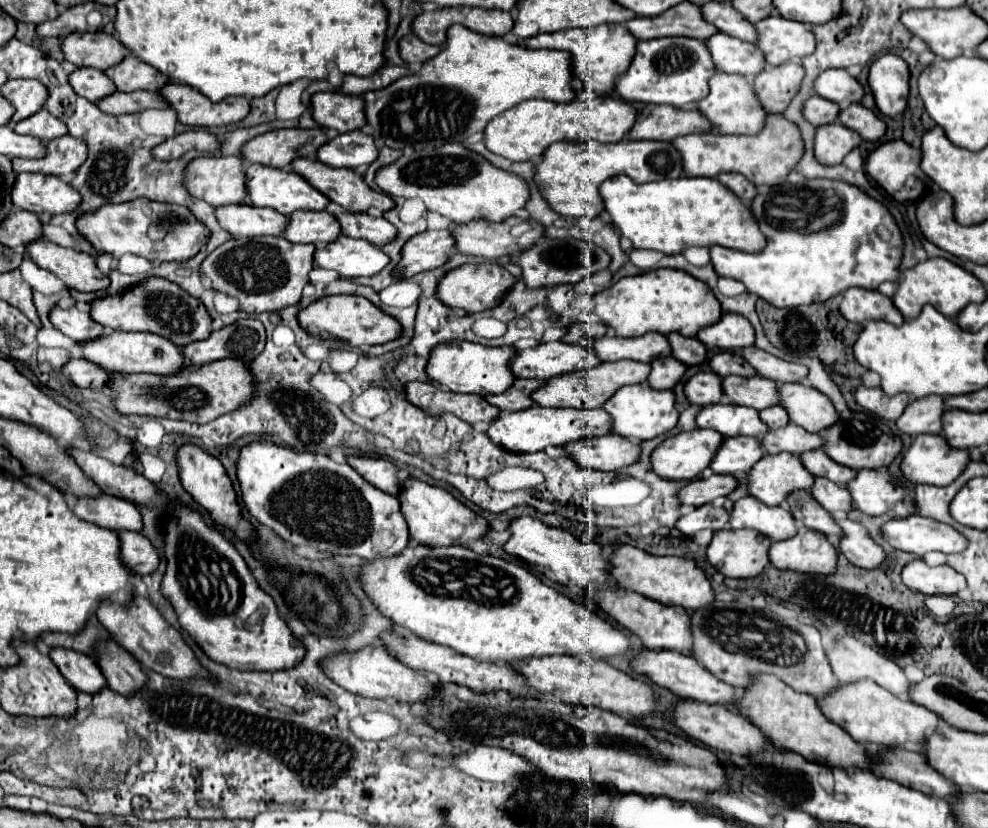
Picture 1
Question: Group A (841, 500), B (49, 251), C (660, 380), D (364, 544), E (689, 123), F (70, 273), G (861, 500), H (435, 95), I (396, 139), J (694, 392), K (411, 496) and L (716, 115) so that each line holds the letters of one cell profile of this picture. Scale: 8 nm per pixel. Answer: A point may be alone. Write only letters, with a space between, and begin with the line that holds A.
A
B F
C
D
E
G
H I
J
K
L

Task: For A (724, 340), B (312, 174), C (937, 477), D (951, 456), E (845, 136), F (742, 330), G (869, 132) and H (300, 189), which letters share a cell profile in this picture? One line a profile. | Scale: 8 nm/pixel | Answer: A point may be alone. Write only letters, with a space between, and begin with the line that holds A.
A F
B
C D
E
G
H

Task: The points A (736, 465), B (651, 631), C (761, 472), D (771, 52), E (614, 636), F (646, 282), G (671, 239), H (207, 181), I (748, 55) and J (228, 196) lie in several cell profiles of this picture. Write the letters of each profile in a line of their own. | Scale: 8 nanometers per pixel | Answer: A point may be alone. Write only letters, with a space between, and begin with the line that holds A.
A
B
C
D
E
F
G
H J
I

